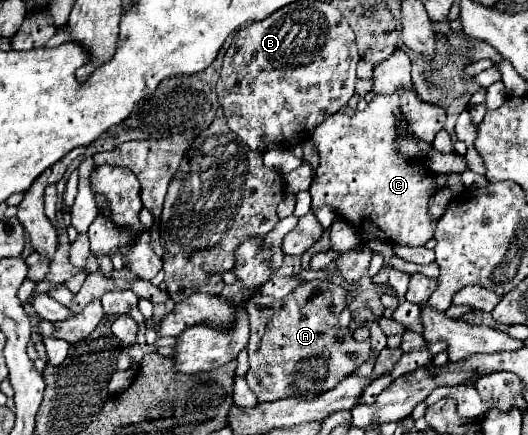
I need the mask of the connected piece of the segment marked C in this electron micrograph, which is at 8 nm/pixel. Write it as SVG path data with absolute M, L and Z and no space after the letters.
M398 89L398 93L392 93L392 95L378 95L360 113L354 109L354 101L352 101L352 103L348 103L348 107L354 111L352 115L346 113L344 109L340 109L312 133L312 143L318 153L320 165L316 169L312 185L308 189L312 195L310 211L316 213L322 207L330 207L340 219L344 219L348 225L352 225L358 231L360 241L364 241L364 237L366 237L368 241L378 239L392 247L396 247L396 245L418 247L418 245L426 245L426 241L434 237L438 219L434 219L428 213L428 203L436 195L436 175L424 167L418 167L416 157L410 157L410 155L404 155L398 151L396 119L400 115L398 101L400 101L402 93L404 93L404 89Z

